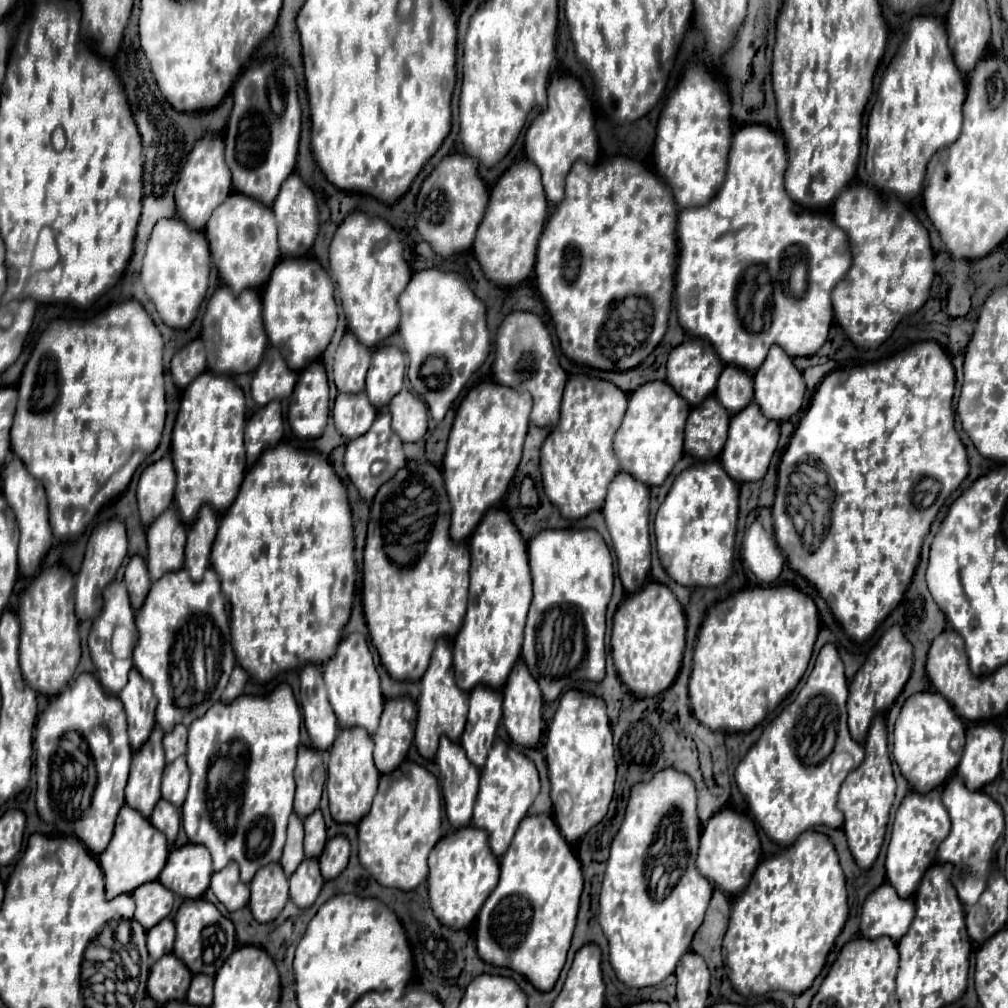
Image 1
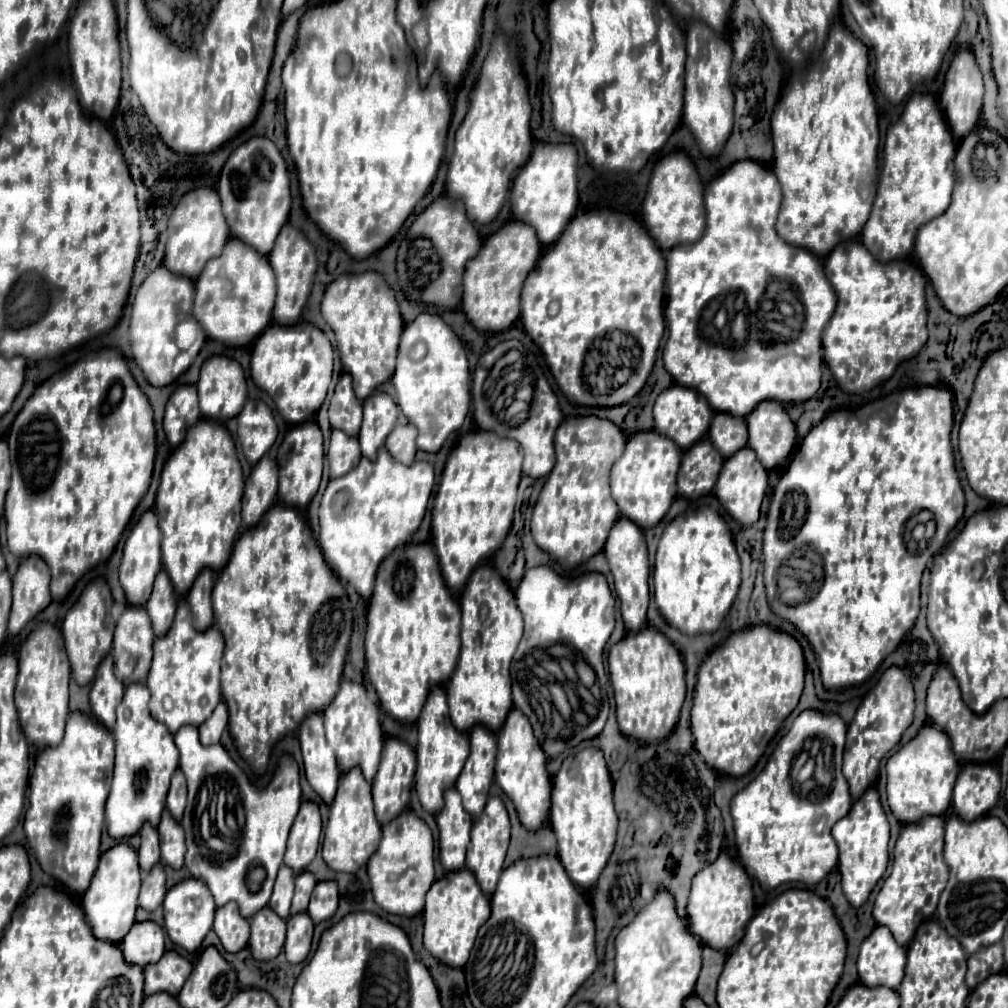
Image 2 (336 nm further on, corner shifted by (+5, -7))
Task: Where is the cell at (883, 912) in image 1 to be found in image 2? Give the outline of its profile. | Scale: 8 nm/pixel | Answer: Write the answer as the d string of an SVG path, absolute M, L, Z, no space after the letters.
M878 926L858 954L858 974L860 984L868 988L886 986L896 990L902 982L906 968L906 948L894 942L894 936L886 926Z

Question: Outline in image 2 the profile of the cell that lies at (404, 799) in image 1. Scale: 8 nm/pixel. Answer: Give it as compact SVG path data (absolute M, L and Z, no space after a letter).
M412 810L382 826L382 842L368 862L368 876L376 904L386 912L416 916L424 910L424 896L434 882L434 840L430 828Z

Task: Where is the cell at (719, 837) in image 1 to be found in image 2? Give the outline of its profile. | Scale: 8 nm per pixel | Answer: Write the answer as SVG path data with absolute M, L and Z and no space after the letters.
M724 852L712 862L708 868L700 870L694 876L692 892L688 900L688 928L694 936L700 938L702 944L728 952L734 948L746 930L746 924L754 916L754 894L752 894L752 880L738 866L736 860L728 858Z

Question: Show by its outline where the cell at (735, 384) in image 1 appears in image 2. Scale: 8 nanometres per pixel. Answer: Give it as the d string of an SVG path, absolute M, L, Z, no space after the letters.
M716 414L714 422L710 424L708 438L710 438L712 446L724 458L730 458L738 450L742 450L748 442L746 420L744 418L734 418L730 414Z

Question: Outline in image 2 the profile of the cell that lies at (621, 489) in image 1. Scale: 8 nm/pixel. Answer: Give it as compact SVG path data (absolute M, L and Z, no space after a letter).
M620 518L614 524L614 530L610 530L610 538L606 540L604 554L608 558L608 566L614 576L614 586L616 586L616 594L620 598L620 610L622 610L626 630L636 634L646 626L646 610L648 610L648 602L650 602L650 588L648 588L650 564L648 564L646 540L644 540L642 530L638 530L638 526L634 526L634 522L626 522L626 518Z

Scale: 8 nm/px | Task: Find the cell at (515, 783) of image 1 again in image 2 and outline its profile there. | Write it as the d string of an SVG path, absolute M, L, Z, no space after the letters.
M490 798L486 808L482 810L482 814L472 826L472 838L466 852L466 868L476 876L486 896L490 896L494 892L494 886L498 884L498 878L504 866L504 856L508 850L508 840L510 840L510 818L508 818L506 806L502 804L500 798Z

